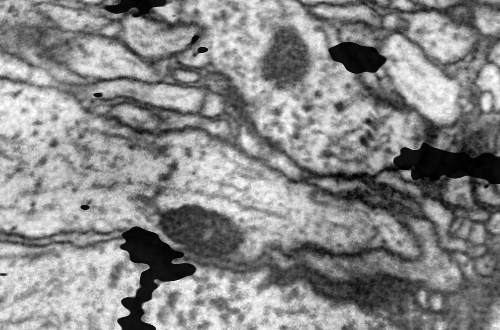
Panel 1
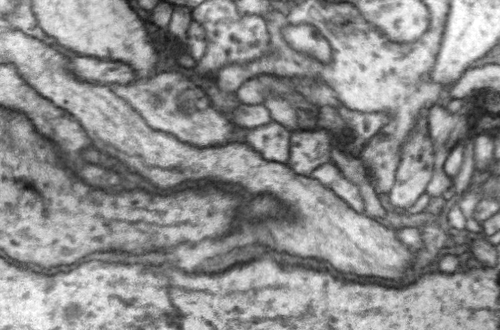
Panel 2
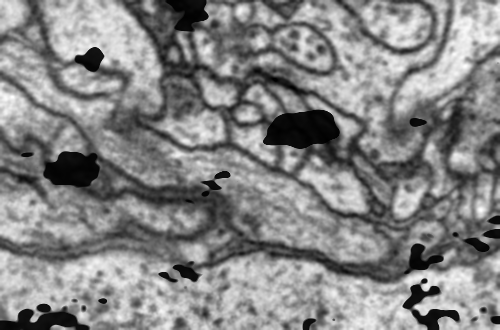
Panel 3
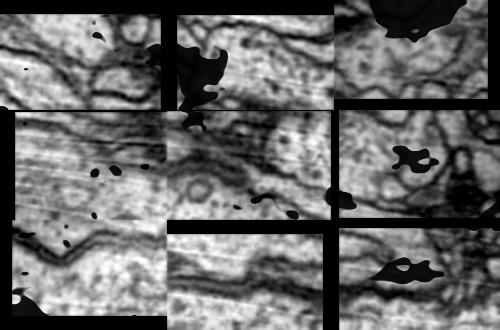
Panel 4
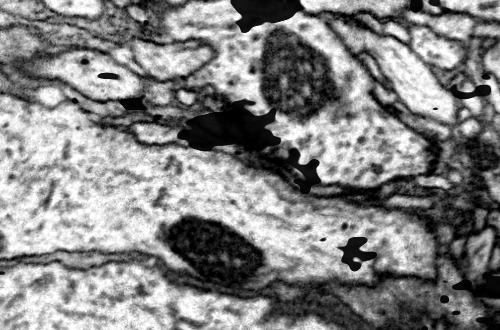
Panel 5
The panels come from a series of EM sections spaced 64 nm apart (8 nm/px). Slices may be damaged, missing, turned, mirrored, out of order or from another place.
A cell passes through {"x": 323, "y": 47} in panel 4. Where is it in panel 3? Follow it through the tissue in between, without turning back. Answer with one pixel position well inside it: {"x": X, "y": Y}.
{"x": 242, "y": 13}

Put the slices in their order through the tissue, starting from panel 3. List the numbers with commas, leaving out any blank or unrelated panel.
3, 2, 4, 1, 5

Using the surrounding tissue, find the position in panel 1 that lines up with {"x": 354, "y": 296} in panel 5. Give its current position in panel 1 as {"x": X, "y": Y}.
{"x": 345, "y": 278}

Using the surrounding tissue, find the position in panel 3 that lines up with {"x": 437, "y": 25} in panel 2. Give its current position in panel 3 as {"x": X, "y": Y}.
{"x": 440, "y": 28}

